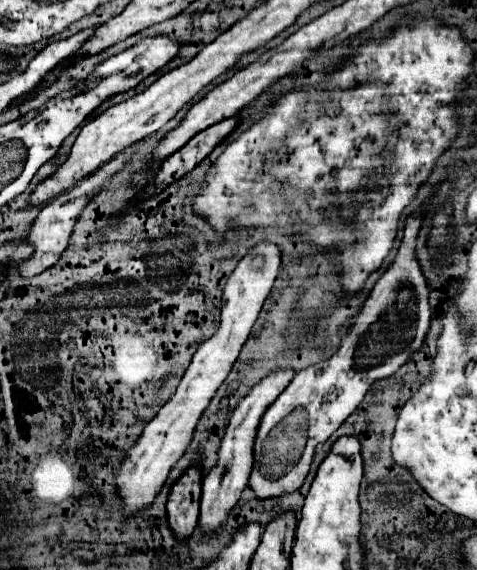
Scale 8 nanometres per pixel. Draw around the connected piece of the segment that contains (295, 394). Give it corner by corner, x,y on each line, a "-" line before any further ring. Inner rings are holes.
413,215
407,219
405,237
403,237
403,243
399,247
399,253
397,253
393,265
381,275
381,279
369,293
369,299
365,301
361,313
355,317
355,325
345,325
341,329
341,349
331,359
295,373
295,377
287,385
287,389
265,411
265,415
259,423
259,429
257,429
255,445
253,445
255,465
253,465
253,471
249,477
249,487
253,489
257,499
273,499
273,497
281,497
285,493
297,491
309,473
309,465
313,461
315,447
319,443
325,443
339,429
339,425
357,409
357,405
363,401
363,397
373,381
395,373
407,361
407,357
423,345
425,333
429,329
431,311
429,311
429,287
427,287
421,267
415,259
415,239
417,239
417,233
421,227
421,219
423,219
421,215
-
297,407
303,407
309,413
305,449
303,449
299,461
291,463
291,467
287,467
287,471
285,469
283,469
283,473
273,471
273,479
267,479
259,471
261,445
263,445
265,437
269,435
269,431

